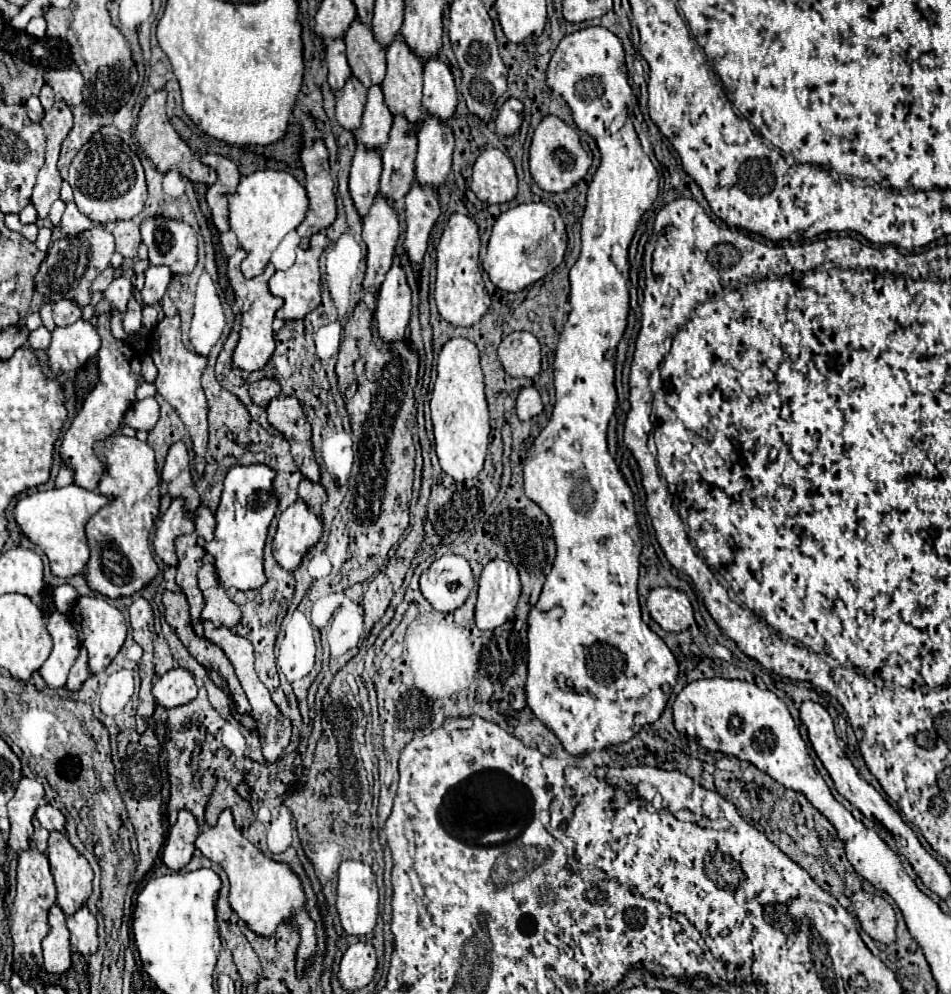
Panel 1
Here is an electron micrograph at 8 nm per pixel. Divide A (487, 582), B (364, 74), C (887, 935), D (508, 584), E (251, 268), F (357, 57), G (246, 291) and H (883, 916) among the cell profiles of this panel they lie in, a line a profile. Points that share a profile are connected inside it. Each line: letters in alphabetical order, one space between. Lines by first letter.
A D
B F
C H
E
G

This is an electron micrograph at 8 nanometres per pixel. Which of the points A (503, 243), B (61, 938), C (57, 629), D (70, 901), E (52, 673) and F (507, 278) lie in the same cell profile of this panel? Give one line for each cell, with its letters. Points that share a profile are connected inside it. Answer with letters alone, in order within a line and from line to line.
A F
B
C E
D

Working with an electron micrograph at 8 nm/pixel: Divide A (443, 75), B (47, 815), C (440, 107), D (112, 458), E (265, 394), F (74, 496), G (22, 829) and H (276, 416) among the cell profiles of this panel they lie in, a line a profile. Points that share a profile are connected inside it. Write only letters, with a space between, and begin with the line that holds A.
A C
B
D
E
F
G
H

